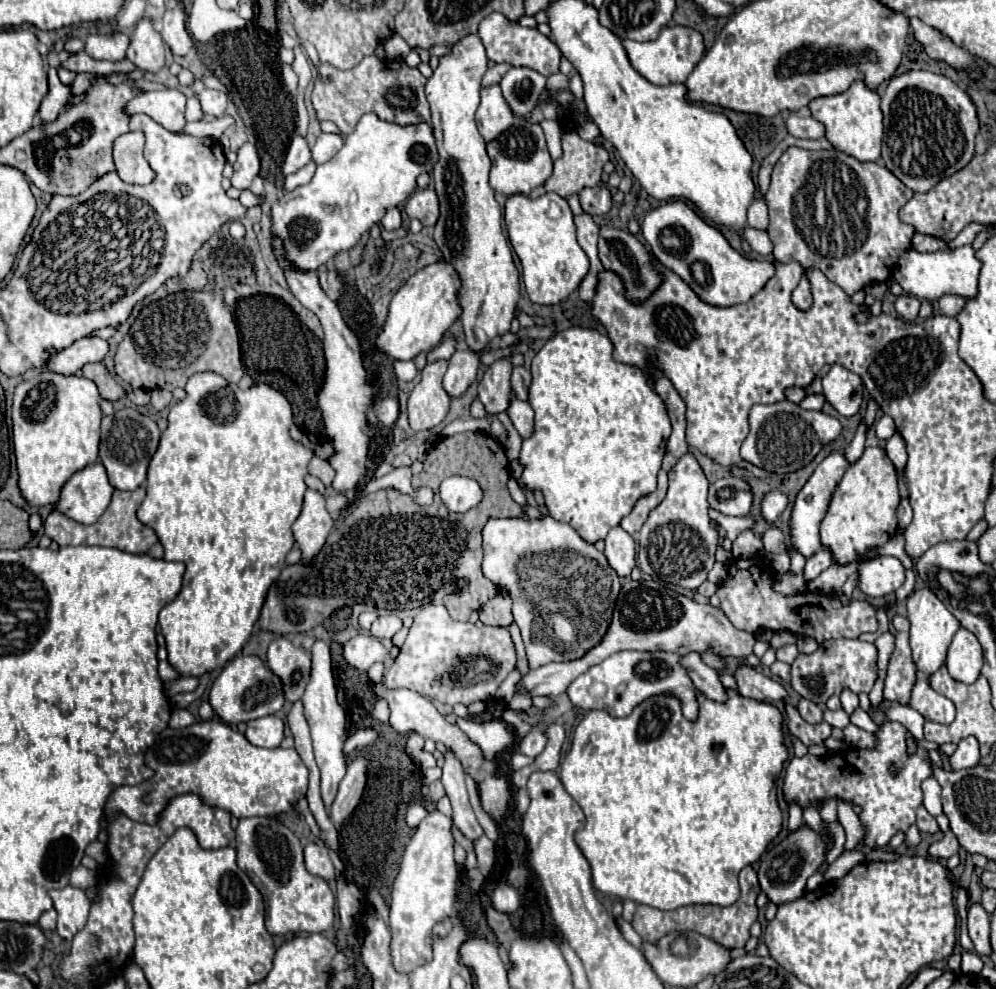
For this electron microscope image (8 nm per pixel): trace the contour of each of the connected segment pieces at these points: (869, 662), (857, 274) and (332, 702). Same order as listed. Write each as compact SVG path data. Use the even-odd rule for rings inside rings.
M840 638L840 640L824 640L816 652L812 654L798 654L798 658L792 664L792 688L806 700L812 700L814 704L822 706L832 694L840 694L844 688L860 694L870 692L874 686L874 680L878 678L878 650L876 644L860 642L852 638Z
M788 148L772 170L770 188L764 196L770 212L768 236L774 242L778 262L798 260L806 268L820 268L828 280L838 284L846 294L856 294L872 282L886 282L894 264L904 250L912 248L914 228L898 220L898 210L914 192L904 186L886 166L876 162L858 162L838 150L802 150Z
M318 640L312 646L312 674L310 682L306 686L306 692L302 696L304 704L304 716L308 720L310 732L312 732L312 744L314 744L314 758L320 768L320 794L324 800L326 810L330 810L338 784L346 774L346 758L344 758L344 742L346 742L346 712L338 704L336 698L336 682L332 676L332 660L330 660L330 646L322 640Z

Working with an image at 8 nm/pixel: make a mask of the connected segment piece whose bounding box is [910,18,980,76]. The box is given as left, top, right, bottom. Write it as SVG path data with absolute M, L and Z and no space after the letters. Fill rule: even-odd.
M912 18L910 22L912 22L914 34L916 34L916 40L926 46L926 52L928 52L930 58L944 60L944 62L952 64L954 68L970 68L974 76L980 76L980 72L976 70L974 58L968 52L964 52L962 48L952 44L946 36L942 36L938 30L926 26L918 18Z

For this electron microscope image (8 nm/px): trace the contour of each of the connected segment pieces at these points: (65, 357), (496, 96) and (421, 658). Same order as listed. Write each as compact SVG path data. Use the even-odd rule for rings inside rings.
M86 336L86 338L78 340L78 342L74 342L72 346L50 354L50 358L46 360L46 366L36 368L36 370L38 372L50 370L50 372L58 372L58 374L64 374L64 376L72 376L84 364L102 362L106 352L108 352L108 342L106 340Z
M500 84L482 86L480 88L480 106L476 110L476 124L486 142L500 136L506 128L512 126L514 114L508 106L508 102L502 96Z
M424 604L414 616L408 638L386 672L384 684L390 688L416 690L426 698L434 698L450 706L468 706L478 700L494 698L496 688L512 670L516 670L516 652L508 628L456 622L442 604ZM480 656L490 658L486 660L486 666L478 666L476 660L470 660Z

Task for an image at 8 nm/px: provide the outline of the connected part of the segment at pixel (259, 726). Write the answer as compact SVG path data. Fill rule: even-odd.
M264 716L264 718L246 722L246 738L254 746L276 748L276 746L280 746L280 742L284 738L282 732L284 732L284 722L276 716Z

